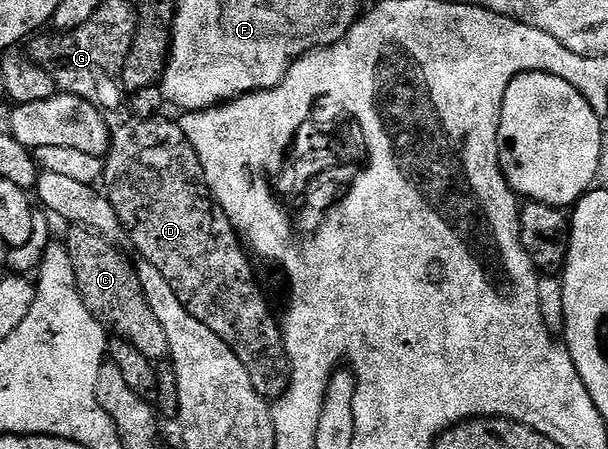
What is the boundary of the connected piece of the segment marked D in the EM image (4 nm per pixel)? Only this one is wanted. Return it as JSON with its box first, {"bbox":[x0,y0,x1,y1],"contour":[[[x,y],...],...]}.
{"bbox":[102,109,289,401],"contour":[[[128,109],[106,111],[103,117],[110,142],[104,159],[102,187],[110,205],[114,205],[114,213],[118,213],[120,224],[124,226],[127,242],[136,246],[143,262],[154,265],[154,269],[162,273],[184,308],[202,321],[210,333],[222,337],[222,341],[230,345],[234,357],[238,357],[246,373],[250,373],[250,385],[254,385],[256,392],[269,401],[276,400],[287,389],[289,382],[282,327],[278,319],[272,316],[256,284],[256,275],[248,260],[249,252],[241,236],[229,221],[228,214],[216,206],[203,180],[204,170],[198,161],[198,153],[182,133],[179,122],[171,123],[161,117],[137,119]]]}

